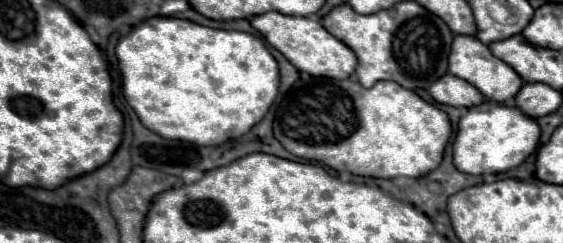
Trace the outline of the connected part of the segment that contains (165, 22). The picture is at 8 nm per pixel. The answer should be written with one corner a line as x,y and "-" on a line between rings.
149,17
117,43
123,95
139,121
165,139
223,145
257,125
279,89
277,61
251,33
197,25
177,17

